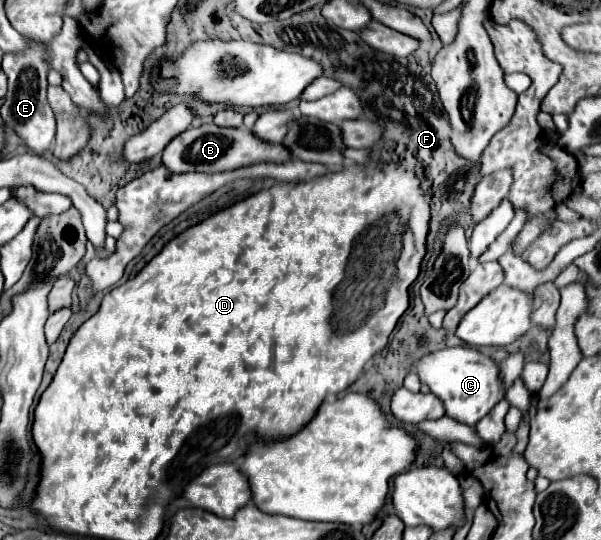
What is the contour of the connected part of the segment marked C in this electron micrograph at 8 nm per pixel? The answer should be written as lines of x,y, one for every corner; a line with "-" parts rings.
468,346
430,352
416,364
416,372
420,382
428,384
432,394
444,402
446,416
468,426
474,426
480,418
484,418
500,400
504,400
506,394
506,390
500,390
500,366
488,354

